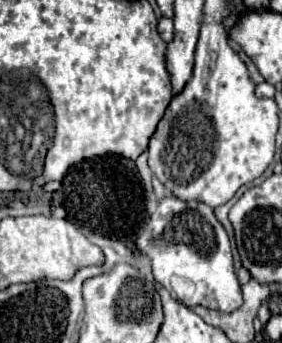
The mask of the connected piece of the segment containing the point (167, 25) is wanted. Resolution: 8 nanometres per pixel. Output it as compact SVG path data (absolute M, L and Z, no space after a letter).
M162 16L160 22L158 22L158 32L162 36L164 42L170 42L172 36L174 36L174 28L172 28L172 20L168 16Z

